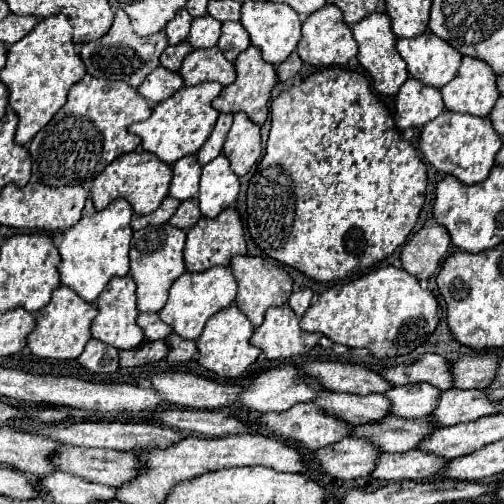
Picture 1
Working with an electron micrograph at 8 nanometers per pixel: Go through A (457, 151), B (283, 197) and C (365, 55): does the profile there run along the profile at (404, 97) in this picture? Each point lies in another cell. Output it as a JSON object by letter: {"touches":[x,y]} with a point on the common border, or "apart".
{"A":{"touches":[432,119]},"B":{"touches":[395,124]},"C":{"touches":[400,87]}}

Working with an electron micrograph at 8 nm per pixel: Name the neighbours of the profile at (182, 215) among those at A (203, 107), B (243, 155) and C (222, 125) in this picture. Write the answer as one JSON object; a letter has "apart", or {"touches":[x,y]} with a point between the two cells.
{"A":"apart","B":"apart","C":"apart"}

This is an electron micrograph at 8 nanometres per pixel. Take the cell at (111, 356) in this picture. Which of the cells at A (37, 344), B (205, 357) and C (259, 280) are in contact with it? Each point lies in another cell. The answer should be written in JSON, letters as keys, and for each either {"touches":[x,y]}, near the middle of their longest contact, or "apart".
{"A":{"touches":[84,347]},"B":"apart","C":"apart"}

